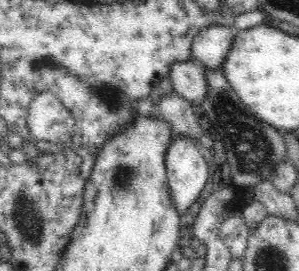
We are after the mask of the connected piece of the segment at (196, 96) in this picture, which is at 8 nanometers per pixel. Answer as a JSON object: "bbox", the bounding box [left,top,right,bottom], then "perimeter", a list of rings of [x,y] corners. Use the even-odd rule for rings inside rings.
{"bbox":[166,61,208,108],"perimeter":[[[194,61],[175,62],[166,77],[170,78],[173,91],[178,96],[199,108],[208,94],[208,81],[204,73],[204,69]]]}

